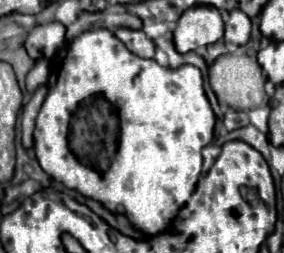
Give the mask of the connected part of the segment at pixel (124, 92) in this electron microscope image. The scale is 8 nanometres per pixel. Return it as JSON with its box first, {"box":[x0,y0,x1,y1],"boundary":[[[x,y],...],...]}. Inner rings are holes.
{"box":[34,29,214,235],"boundary":[[[96,29],[72,39],[52,57],[48,97],[36,117],[34,153],[40,167],[56,181],[64,183],[69,189],[80,191],[84,197],[92,197],[114,215],[126,215],[134,229],[146,235],[160,235],[172,229],[176,215],[194,193],[202,171],[202,147],[212,141],[212,135],[214,113],[202,87],[200,69],[194,65],[164,69],[154,59],[144,59],[130,53],[108,29]],[[92,93],[104,93],[104,97],[120,109],[120,147],[106,175],[98,175],[96,171],[78,163],[68,149],[68,125],[72,113],[78,101]]]}

